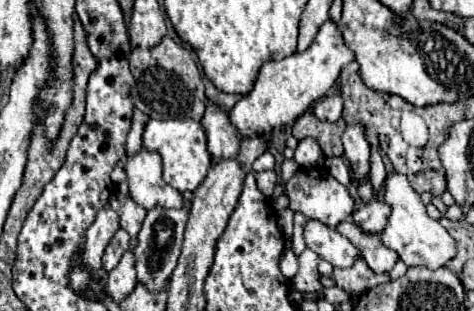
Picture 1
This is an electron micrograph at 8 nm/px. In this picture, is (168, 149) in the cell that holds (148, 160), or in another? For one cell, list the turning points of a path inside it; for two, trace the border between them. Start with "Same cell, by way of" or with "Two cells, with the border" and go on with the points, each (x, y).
Two cells, with the border (142, 148), (159, 152), (162, 159), (163, 179), (173, 189), (182, 194)

